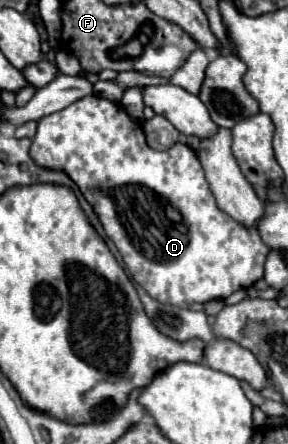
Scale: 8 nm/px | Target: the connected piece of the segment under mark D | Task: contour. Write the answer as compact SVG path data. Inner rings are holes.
M87 95L57 113L41 117L37 121L31 155L37 165L61 169L79 185L81 193L99 215L105 233L119 249L131 277L159 303L189 307L191 303L225 299L263 279L269 247L261 243L255 227L245 227L215 205L215 197L195 151L183 143L175 143L169 151L153 151L145 143L141 125L129 119L123 105L97 95Z

